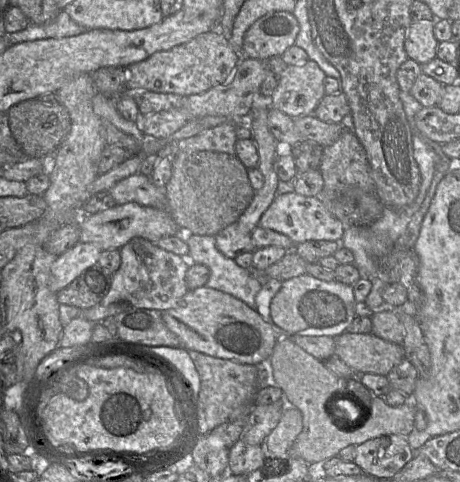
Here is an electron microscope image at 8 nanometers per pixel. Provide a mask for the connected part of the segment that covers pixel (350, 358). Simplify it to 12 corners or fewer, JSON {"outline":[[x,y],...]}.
{"outline":[[372,333],[335,337],[335,356],[357,374],[387,376],[403,345]]}

